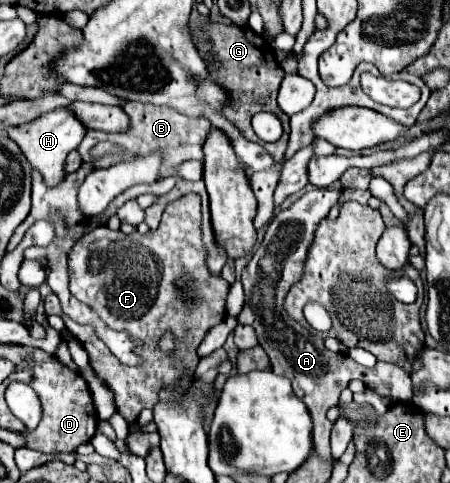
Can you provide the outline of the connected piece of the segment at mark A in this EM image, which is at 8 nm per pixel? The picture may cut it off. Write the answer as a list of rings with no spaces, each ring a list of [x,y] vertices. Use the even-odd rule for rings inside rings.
[[[340,185],[332,190],[312,189],[306,191],[300,199],[296,199],[288,209],[280,211],[268,225],[262,243],[254,249],[248,265],[242,271],[242,285],[244,285],[244,309],[236,317],[238,323],[248,323],[254,327],[258,343],[264,347],[266,355],[270,357],[272,371],[276,375],[284,375],[290,379],[292,389],[298,399],[304,401],[308,407],[312,421],[314,421],[314,445],[322,459],[332,461],[330,455],[330,429],[332,423],[326,419],[326,411],[338,403],[340,391],[348,387],[352,379],[360,379],[372,385],[380,395],[392,397],[394,401],[410,401],[413,397],[413,386],[409,373],[400,365],[378,361],[374,369],[362,367],[352,361],[344,353],[332,353],[324,347],[324,339],[312,335],[304,329],[298,321],[294,321],[288,311],[284,309],[284,297],[296,279],[302,275],[304,259],[308,253],[308,243],[312,243],[312,235],[320,223],[328,215],[328,211],[339,202],[346,187]],[[334,387],[334,389],[332,389]]]

